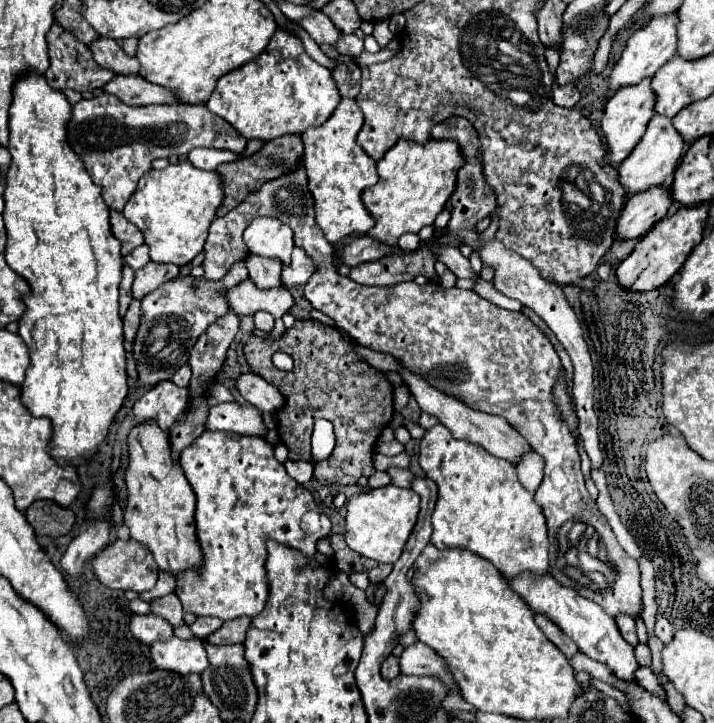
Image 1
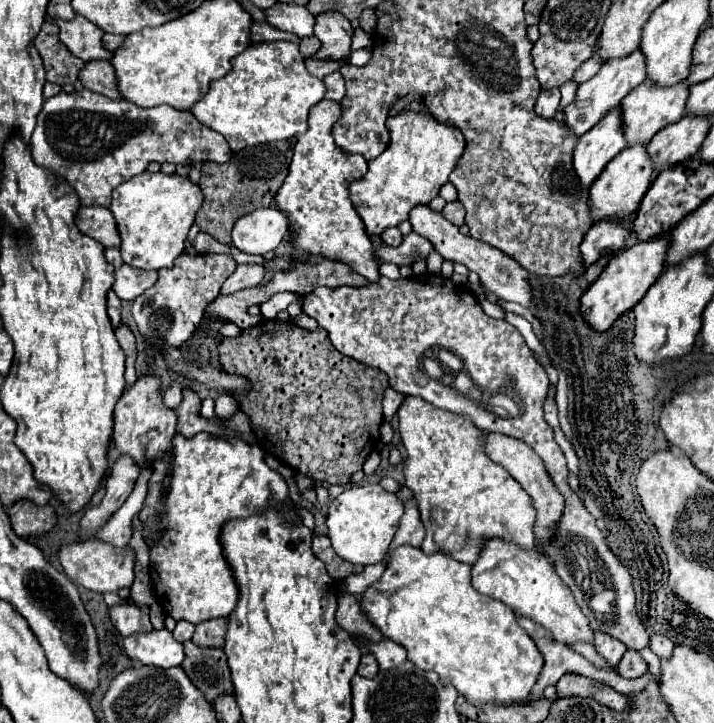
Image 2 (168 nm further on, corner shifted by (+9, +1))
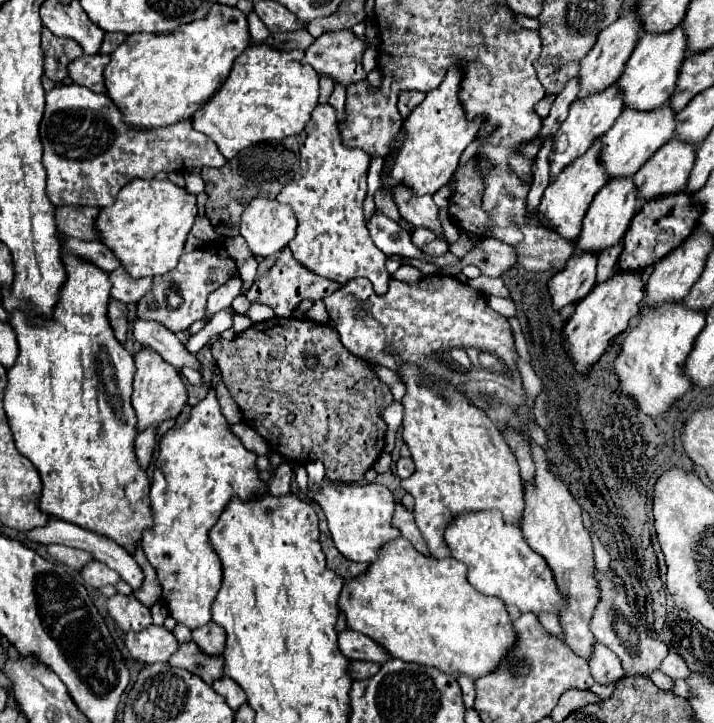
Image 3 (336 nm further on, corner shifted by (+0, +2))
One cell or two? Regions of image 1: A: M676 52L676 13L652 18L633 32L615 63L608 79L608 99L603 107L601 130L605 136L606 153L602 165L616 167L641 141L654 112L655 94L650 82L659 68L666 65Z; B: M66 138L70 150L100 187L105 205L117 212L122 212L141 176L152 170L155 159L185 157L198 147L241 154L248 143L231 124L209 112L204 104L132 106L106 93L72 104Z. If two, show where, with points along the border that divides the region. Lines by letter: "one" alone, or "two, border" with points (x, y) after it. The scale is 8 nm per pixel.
A: two, border (649, 79), (643, 78), (637, 84), (627, 85), (608, 97)
B: one

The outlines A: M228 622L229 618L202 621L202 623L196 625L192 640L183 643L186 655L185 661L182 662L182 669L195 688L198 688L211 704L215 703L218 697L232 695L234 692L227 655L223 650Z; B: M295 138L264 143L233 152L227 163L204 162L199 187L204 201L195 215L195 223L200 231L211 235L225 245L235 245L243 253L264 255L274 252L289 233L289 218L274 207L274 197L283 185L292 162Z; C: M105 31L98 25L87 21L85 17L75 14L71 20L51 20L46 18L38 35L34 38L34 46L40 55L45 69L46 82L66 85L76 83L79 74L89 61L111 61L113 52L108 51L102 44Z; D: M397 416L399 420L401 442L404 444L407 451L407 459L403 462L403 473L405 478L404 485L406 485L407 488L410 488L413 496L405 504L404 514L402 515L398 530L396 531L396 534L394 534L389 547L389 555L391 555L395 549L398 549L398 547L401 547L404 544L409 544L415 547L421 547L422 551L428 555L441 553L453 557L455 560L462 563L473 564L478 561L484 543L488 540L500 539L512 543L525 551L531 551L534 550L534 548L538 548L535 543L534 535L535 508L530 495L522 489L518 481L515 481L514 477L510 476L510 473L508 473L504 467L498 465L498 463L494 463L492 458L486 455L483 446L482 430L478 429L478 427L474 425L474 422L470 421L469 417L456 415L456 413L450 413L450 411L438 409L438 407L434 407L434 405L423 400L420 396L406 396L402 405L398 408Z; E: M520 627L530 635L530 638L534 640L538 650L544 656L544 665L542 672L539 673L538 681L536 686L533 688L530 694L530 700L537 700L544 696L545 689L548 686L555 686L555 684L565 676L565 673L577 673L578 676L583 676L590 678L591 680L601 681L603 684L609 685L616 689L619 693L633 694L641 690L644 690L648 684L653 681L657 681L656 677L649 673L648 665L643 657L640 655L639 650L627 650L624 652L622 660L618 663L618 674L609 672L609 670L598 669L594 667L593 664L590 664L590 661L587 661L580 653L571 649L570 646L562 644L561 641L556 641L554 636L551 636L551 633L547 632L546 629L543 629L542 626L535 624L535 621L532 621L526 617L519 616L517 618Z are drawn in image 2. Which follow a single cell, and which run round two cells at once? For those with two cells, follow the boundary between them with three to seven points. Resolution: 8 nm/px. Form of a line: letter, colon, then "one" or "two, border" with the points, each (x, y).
A: two, border (190, 640), (199, 646), (219, 646), (222, 648)
B: two, border (273, 206), (255, 208), (243, 214), (231, 229), (230, 239), (233, 244)
C: two, border (53, 20), (58, 28), (59, 40), (73, 54), (86, 62)
D: two, border (413, 496), (417, 503), (420, 520), (424, 528), (421, 546)
E: two, border (647, 672), (633, 678), (626, 678), (618, 674)

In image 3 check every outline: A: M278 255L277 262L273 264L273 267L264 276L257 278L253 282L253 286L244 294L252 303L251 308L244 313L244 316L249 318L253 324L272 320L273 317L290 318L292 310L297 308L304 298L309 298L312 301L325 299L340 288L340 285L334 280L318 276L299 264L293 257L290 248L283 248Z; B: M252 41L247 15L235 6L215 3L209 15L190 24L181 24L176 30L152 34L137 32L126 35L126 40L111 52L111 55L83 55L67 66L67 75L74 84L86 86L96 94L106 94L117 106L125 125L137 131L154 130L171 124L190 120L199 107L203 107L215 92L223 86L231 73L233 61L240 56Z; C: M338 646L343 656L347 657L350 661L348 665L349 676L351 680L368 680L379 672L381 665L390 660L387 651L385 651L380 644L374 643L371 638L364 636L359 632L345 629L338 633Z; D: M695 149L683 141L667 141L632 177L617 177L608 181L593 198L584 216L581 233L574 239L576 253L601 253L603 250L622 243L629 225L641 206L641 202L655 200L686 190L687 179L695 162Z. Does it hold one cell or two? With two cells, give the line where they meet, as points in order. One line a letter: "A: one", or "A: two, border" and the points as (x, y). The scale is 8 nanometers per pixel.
A: two, border (252, 303), (257, 302), (268, 305), (276, 316)
B: two, border (110, 55), (109, 61), (103, 69), (104, 93)
C: two, border (350, 661), (354, 659), (376, 661), (380, 665)
D: two, border (632, 177), (633, 183), (637, 188), (638, 198), (641, 201)

